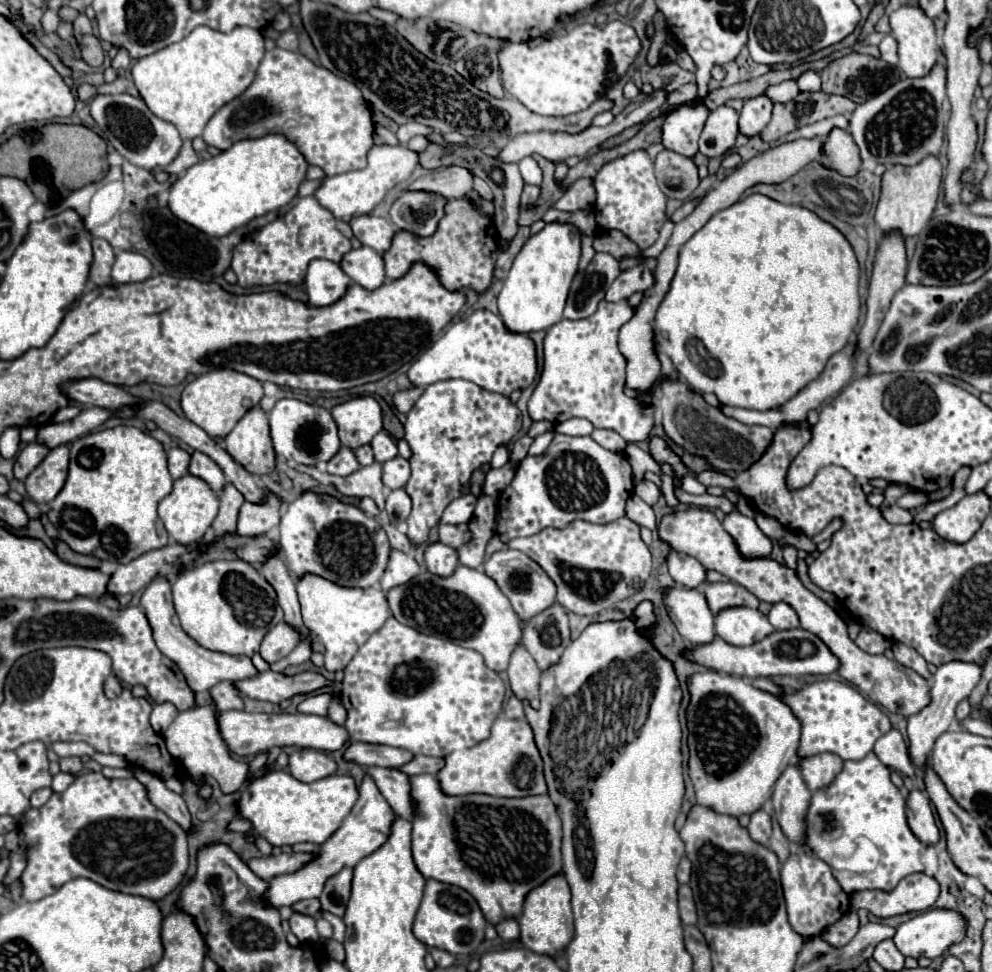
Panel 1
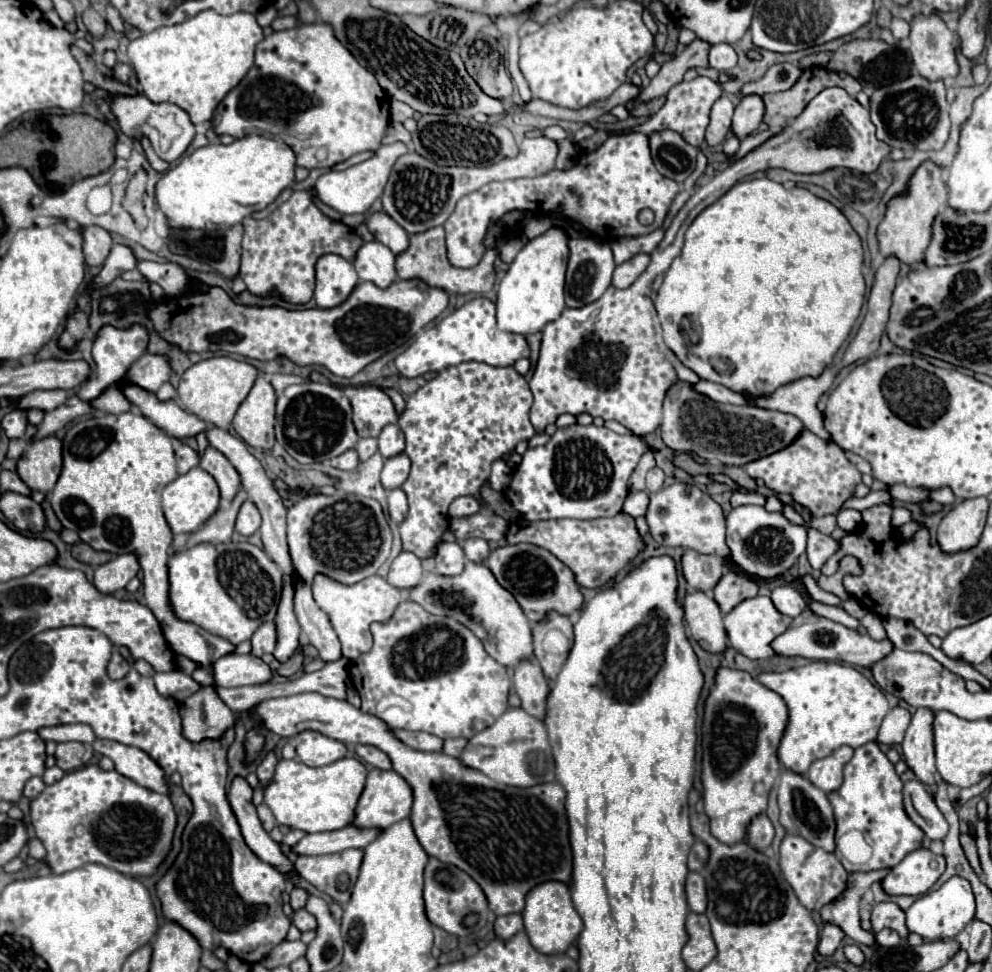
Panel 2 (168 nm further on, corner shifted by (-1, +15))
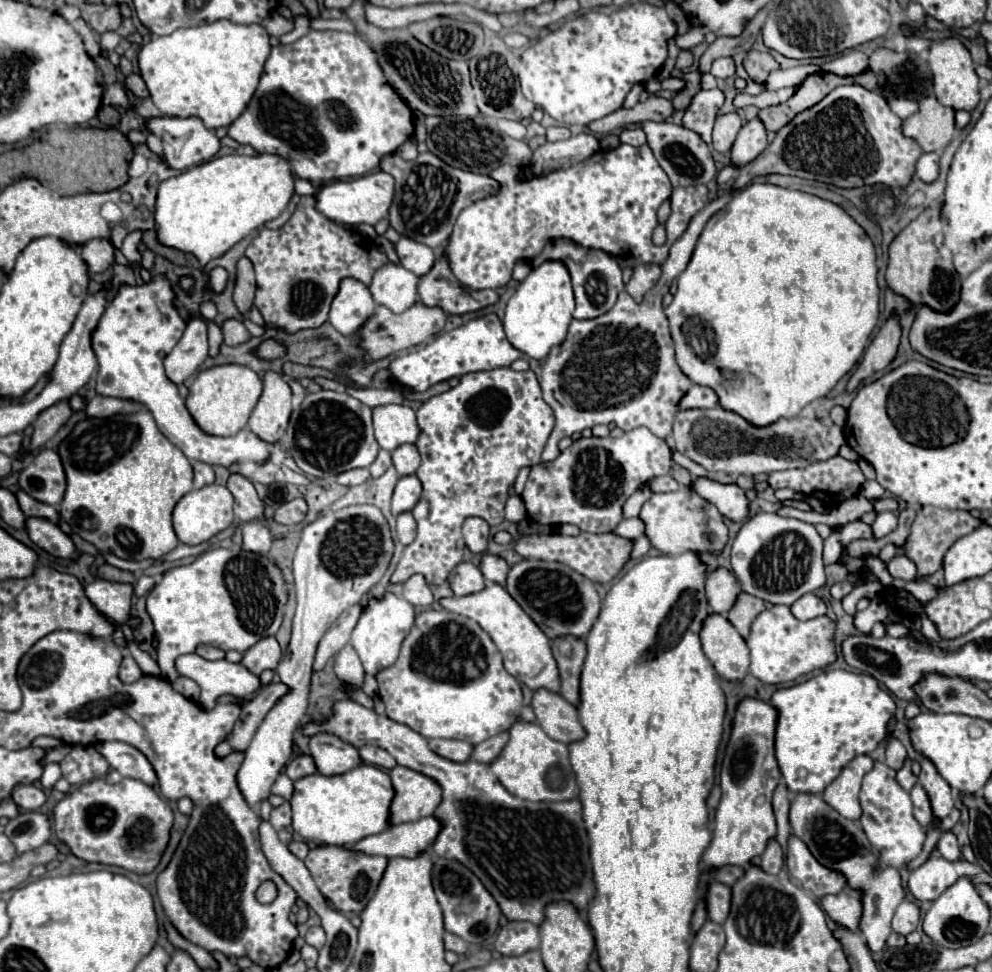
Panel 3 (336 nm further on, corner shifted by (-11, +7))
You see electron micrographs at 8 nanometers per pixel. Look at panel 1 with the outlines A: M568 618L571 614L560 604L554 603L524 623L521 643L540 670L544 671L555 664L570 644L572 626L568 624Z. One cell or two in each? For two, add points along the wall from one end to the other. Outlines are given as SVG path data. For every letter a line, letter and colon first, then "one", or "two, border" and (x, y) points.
A: one

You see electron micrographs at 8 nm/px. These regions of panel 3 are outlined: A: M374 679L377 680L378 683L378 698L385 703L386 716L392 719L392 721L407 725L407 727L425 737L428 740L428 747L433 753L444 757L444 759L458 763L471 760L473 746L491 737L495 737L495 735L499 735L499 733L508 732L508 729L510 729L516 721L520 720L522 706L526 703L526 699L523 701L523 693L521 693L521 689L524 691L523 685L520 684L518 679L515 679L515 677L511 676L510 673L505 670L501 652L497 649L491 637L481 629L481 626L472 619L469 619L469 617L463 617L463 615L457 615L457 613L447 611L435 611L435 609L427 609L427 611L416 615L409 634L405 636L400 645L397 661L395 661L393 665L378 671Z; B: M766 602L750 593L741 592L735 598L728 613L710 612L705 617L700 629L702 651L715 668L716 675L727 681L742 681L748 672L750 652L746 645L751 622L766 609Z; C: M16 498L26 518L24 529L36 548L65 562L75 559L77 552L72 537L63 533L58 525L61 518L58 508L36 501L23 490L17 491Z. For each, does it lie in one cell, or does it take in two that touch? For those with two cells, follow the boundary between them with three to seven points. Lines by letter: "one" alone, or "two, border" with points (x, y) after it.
A: two, border (428, 740), (437, 737), (455, 738), (465, 740), (474, 745)
B: two, border (726, 614), (726, 619), (745, 638)
C: two, border (25, 517), (41, 516), (57, 524)

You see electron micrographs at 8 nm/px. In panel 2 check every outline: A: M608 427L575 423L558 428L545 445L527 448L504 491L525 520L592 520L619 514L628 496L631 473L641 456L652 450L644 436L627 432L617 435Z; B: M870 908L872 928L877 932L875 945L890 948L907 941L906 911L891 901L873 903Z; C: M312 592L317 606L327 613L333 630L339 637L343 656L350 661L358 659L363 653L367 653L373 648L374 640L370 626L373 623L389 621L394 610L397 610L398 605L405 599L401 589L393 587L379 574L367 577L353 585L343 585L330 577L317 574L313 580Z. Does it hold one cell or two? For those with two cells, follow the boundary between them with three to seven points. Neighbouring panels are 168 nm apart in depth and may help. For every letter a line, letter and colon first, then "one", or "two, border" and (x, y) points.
A: one
B: two, border (877, 932), (884, 927), (892, 928), (902, 941)
C: one

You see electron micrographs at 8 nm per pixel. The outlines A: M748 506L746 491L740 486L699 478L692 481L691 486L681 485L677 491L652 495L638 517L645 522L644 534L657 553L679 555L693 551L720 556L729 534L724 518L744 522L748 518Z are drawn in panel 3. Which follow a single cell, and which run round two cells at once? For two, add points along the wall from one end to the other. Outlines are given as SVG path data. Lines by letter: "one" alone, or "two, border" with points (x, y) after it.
A: two, border (690, 487), (710, 501), (724, 517)

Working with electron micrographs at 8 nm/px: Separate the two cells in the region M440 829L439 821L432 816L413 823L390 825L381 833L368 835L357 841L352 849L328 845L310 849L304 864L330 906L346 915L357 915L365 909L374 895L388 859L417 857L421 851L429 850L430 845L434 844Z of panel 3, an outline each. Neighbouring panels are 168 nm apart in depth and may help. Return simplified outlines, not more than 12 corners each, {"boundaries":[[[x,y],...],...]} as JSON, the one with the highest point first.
{"boundaries":[[[435,817],[390,825],[352,851],[414,858],[434,844]],[[328,845],[305,867],[330,906],[365,909],[387,857]]]}

